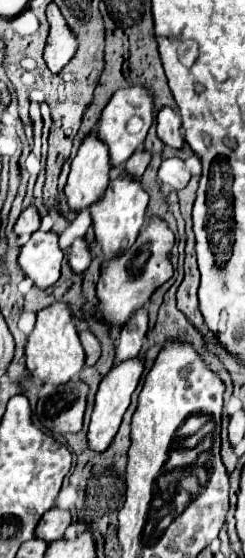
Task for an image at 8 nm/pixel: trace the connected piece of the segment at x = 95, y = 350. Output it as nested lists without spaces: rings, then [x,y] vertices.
[[[81,330],[79,332],[79,338],[81,338],[81,344],[83,344],[83,350],[85,350],[85,364],[87,366],[93,366],[97,362],[97,358],[101,356],[101,346],[97,342],[97,338],[89,332],[89,330]]]

